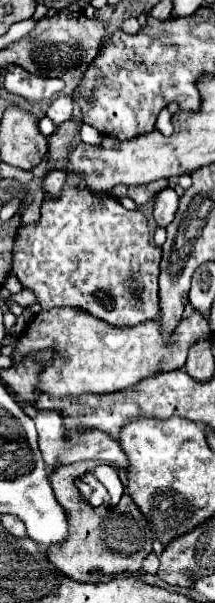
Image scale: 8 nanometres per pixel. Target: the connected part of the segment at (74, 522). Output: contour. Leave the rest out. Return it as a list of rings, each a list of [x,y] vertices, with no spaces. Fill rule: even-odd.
[[[76,462],[70,466],[60,466],[50,474],[56,500],[66,512],[68,538],[58,546],[50,546],[46,556],[58,570],[76,582],[104,582],[114,574],[140,570],[144,558],[152,552],[152,538],[144,538],[146,520],[132,498],[124,498],[116,508],[94,508],[80,500],[74,480],[88,468],[88,462]]]

